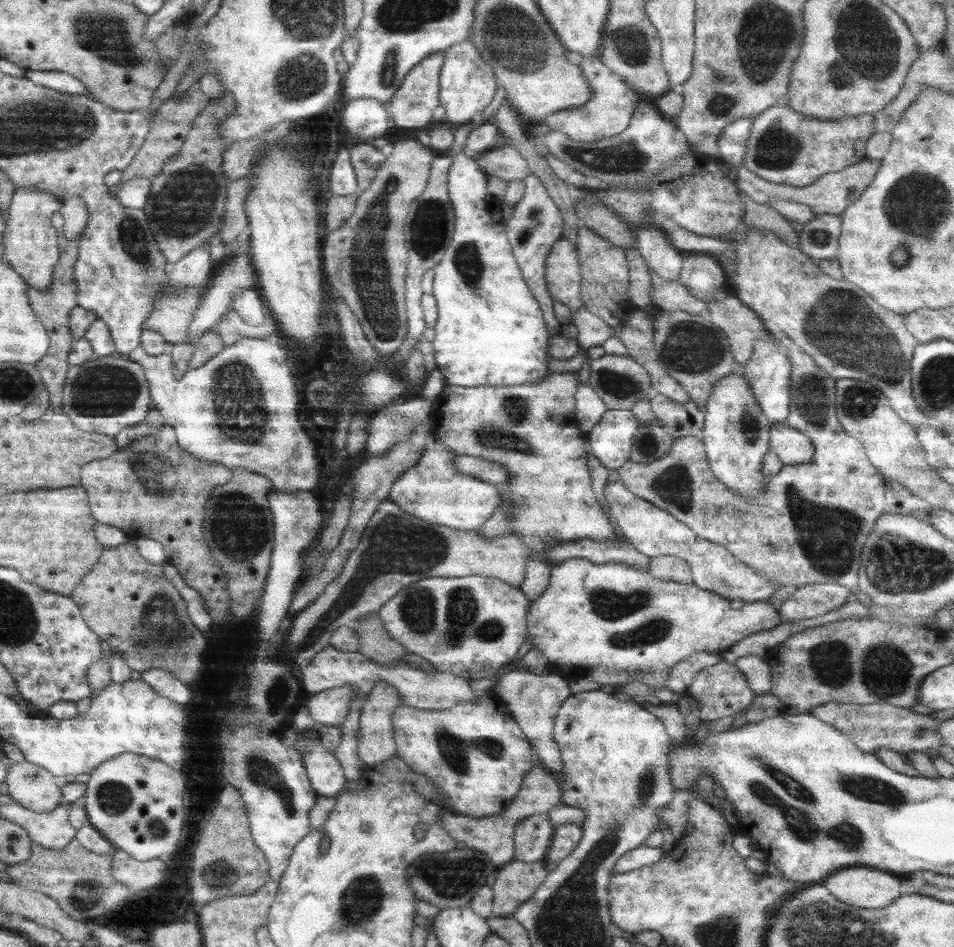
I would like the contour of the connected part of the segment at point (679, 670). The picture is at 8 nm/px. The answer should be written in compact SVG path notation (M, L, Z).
M695 652L671 668L671 673L665 680L665 688L685 694L699 670L714 666L722 660L724 658L721 652Z

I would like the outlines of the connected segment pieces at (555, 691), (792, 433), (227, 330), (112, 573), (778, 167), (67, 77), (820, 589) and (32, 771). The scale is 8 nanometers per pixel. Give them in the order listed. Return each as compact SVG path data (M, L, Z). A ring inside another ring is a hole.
M549 664L548 673L544 675L534 675L526 669L512 669L506 675L502 675L498 684L492 689L504 702L506 709L513 714L530 744L536 748L541 765L557 778L559 784L563 781L563 762L552 731L559 709L571 695L568 684L569 681L559 673L559 670Z
M774 423L769 431L771 450L783 465L800 466L812 462L815 454L810 438L784 423Z
M233 307L207 332L217 332L225 345L231 345L241 338L264 338L264 326L250 326Z
M134 543L104 549L92 570L76 585L70 598L78 605L84 622L101 638L105 649L121 653L132 670L141 673L152 667L160 667L184 684L195 680L202 671L203 653L209 640L207 633L194 626L187 613L186 603L164 575L162 566L151 564L142 558Z
M780 102L753 117L742 166L768 182L808 186L823 174L840 172L844 167L866 159L866 142L874 133L873 114L819 119L800 114Z
M30 70L24 73L24 77L34 82L39 86L56 90L58 92L66 94L80 94L80 96L88 96L93 98L92 93L84 87L84 82L80 82L77 78L74 78L71 74L50 71L50 70Z
M812 583L800 588L790 586L788 591L790 596L779 608L779 616L784 622L836 610L854 598L848 587L836 583Z
M11 761L5 778L9 795L28 810L51 811L62 802L61 781L28 761Z

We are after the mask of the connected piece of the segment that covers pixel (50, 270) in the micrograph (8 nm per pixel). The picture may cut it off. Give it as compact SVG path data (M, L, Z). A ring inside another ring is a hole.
M15 187L4 230L2 259L35 289L45 291L52 282L55 264L59 261L59 231L52 227L52 215L60 210L62 202L48 191Z

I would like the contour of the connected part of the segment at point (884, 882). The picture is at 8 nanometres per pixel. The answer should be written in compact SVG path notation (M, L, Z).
M841 868L829 874L822 884L840 902L868 910L886 908L902 895L898 878L872 868Z

